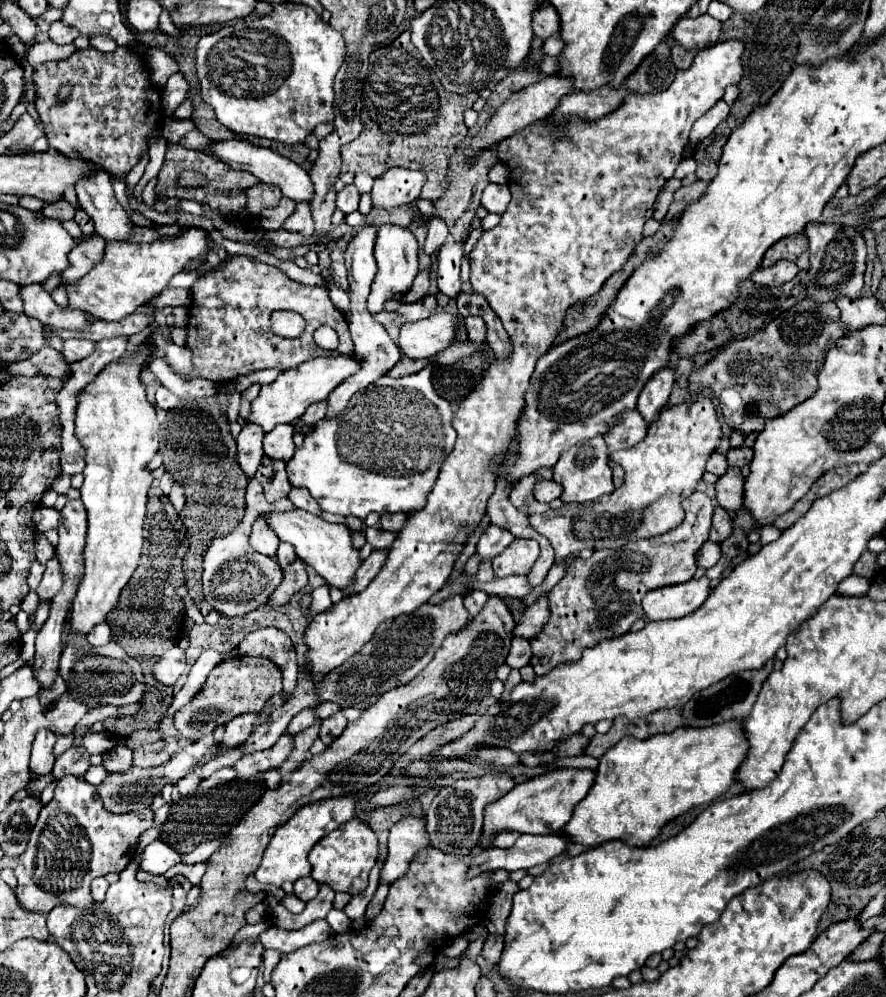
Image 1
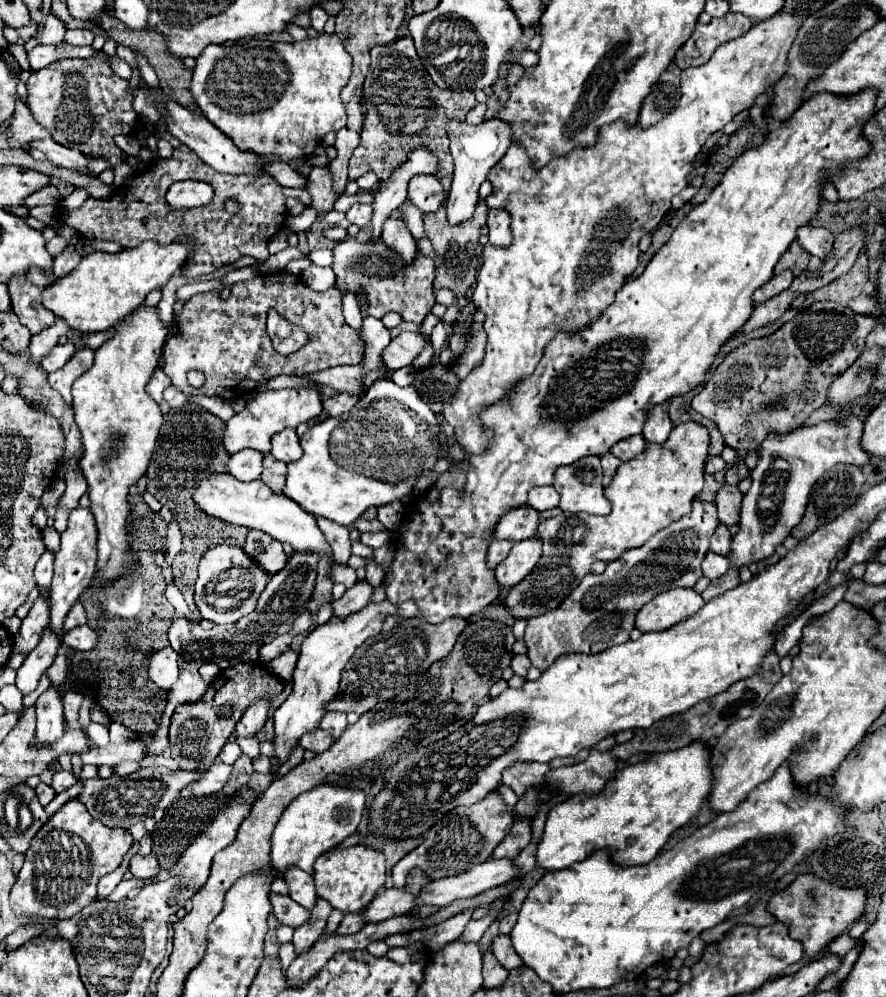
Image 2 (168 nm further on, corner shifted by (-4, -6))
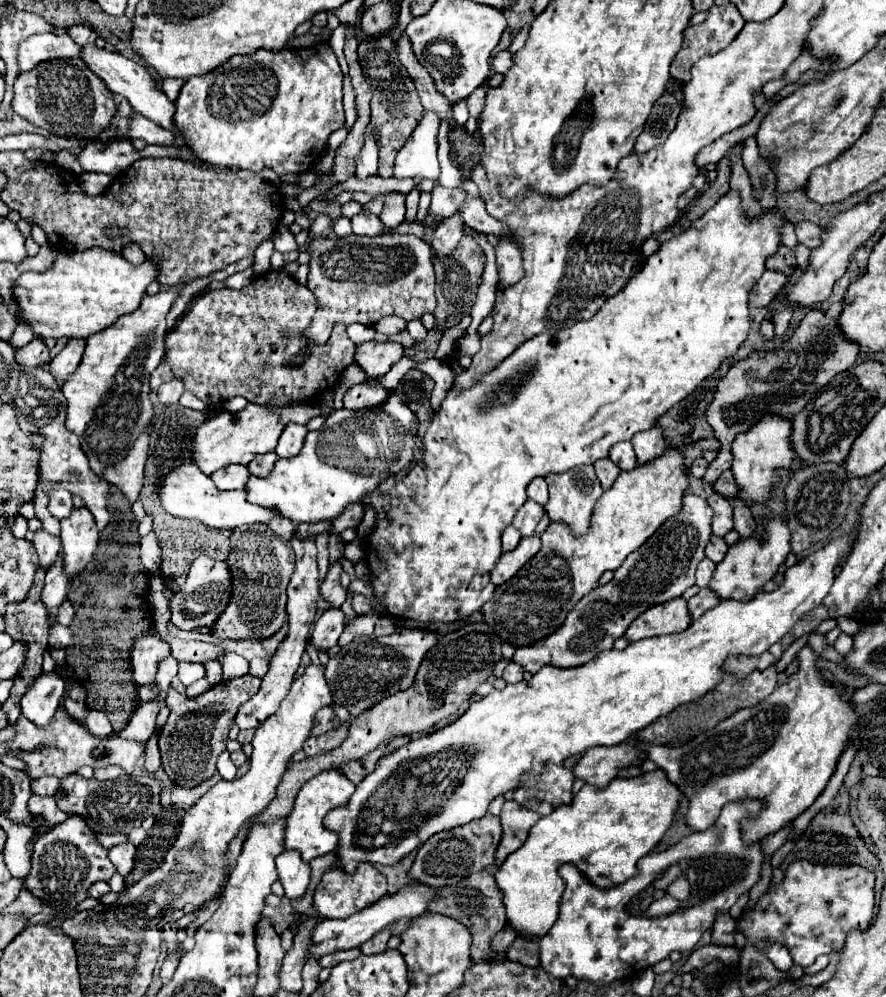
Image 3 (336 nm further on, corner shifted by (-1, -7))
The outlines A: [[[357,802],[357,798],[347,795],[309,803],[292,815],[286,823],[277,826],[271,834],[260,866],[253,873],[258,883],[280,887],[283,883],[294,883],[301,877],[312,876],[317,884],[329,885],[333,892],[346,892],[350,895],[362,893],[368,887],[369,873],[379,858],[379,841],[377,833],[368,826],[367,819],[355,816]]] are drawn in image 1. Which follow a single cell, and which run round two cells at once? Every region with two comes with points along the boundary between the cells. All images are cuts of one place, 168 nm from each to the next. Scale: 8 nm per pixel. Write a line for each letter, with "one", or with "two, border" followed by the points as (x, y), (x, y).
A: two, border (354, 816), (328, 832), (309, 851), (307, 861), (311, 866), (311, 875)

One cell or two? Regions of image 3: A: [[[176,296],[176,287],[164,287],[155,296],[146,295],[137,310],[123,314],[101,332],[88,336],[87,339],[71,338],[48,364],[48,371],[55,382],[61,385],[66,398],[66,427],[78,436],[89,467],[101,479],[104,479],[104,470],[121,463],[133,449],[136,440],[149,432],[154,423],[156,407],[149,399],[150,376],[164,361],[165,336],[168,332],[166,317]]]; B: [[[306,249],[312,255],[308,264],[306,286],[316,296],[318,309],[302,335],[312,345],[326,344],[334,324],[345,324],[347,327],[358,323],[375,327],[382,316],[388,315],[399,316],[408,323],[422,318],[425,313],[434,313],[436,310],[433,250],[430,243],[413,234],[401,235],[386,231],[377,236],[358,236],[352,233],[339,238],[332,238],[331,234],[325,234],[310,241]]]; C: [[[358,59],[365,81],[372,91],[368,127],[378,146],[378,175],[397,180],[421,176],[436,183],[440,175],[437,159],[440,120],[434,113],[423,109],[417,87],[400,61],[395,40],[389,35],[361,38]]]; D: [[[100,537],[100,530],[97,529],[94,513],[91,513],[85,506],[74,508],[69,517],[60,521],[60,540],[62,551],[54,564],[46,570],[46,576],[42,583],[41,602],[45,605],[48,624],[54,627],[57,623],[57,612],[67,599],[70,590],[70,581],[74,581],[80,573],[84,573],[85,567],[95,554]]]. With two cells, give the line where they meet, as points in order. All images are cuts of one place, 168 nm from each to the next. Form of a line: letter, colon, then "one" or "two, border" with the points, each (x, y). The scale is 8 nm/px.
A: two, border (85, 339), (80, 362), (62, 385)
B: one
C: two, border (424, 109), (420, 122), (396, 153), (393, 162), (393, 176)
D: two, border (62, 551), (61, 569), (69, 581)

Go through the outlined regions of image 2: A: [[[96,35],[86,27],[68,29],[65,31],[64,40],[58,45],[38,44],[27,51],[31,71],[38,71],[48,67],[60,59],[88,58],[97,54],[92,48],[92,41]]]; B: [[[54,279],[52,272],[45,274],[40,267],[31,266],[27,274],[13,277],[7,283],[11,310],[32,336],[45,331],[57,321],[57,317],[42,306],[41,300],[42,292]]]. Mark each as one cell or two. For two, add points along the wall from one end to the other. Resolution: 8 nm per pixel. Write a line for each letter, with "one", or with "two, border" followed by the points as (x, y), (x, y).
A: two, border (63, 41), (75, 45), (90, 45)
B: one

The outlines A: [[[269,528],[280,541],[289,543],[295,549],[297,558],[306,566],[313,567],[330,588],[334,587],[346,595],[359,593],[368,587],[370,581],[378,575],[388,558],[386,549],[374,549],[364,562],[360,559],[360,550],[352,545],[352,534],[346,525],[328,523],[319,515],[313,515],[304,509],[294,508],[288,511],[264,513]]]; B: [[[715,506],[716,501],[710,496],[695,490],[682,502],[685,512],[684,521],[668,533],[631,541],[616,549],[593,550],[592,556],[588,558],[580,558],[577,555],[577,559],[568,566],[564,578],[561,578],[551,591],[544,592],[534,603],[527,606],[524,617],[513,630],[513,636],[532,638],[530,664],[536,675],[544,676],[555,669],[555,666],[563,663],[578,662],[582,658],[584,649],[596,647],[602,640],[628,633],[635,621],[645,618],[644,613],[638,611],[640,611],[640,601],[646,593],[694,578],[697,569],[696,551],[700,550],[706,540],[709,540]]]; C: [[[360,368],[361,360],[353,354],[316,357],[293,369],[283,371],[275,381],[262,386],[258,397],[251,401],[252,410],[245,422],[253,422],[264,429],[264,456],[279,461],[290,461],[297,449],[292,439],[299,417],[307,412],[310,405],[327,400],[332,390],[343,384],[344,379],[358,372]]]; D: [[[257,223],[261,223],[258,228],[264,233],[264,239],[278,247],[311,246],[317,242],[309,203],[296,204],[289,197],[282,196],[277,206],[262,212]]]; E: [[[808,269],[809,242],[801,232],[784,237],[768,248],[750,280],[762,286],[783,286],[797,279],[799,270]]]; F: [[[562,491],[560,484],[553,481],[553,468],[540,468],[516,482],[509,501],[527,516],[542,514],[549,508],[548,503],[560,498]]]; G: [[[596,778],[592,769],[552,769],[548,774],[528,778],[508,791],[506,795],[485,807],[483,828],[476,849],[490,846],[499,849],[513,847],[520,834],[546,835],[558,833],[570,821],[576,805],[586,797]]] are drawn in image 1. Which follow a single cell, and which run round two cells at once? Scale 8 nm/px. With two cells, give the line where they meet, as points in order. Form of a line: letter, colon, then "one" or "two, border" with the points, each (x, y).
A: two, border (363, 562), (356, 569), (354, 580), (345, 592)
B: two, border (549, 592), (548, 620), (533, 638)
C: two, border (295, 425), (292, 423), (280, 423), (265, 432)
D: two, border (297, 204), (283, 221), (282, 225), (288, 231), (297, 231), (306, 238), (314, 237)
E: two, border (759, 268), (774, 264), (779, 259), (786, 259), (791, 260), (799, 269)
F: two, border (552, 480), (541, 479), (532, 489), (532, 494), (540, 502), (547, 504)
G: two, border (519, 834), (515, 831), (500, 832), (491, 841), (491, 845)

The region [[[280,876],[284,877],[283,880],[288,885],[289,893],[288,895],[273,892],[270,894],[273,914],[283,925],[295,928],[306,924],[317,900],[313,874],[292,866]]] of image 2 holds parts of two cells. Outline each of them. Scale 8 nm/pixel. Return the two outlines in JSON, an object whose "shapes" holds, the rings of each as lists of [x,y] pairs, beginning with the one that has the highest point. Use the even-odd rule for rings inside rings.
{"shapes":[[[[292,866],[280,876],[284,877],[283,880],[288,885],[289,897],[304,909],[312,910],[317,900],[313,874],[308,874],[299,867]]],[[[272,892],[270,894],[270,902],[272,902],[273,914],[276,915],[275,917],[279,923],[283,925],[295,928],[306,924],[306,920],[309,919],[311,910],[301,907],[289,895]]]]}

